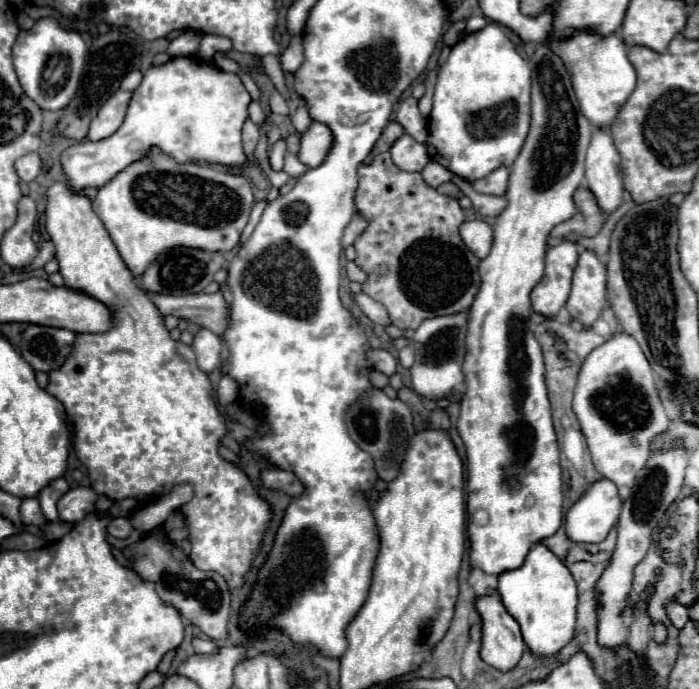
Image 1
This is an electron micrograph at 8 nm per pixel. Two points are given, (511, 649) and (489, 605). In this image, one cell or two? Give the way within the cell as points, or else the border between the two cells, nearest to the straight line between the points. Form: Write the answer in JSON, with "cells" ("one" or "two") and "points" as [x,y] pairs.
{"cells":"one","points":[[501,629]]}

